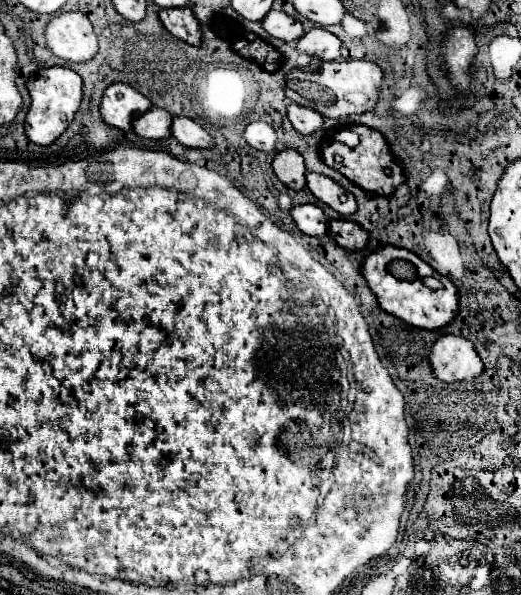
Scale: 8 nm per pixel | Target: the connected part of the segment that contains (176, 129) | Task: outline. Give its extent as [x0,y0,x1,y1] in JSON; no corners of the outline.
[170,117,212,149]

